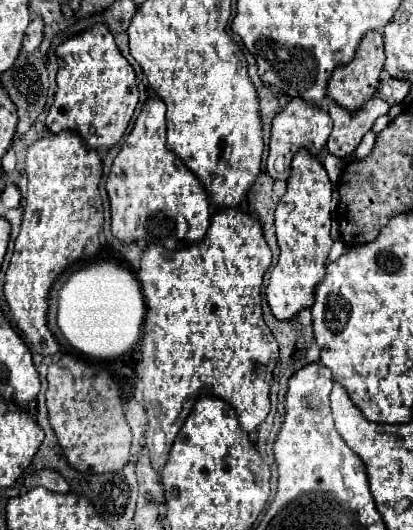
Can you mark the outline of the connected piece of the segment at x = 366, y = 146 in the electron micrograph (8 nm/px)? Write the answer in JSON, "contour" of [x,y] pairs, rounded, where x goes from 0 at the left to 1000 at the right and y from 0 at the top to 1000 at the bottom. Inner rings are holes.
{"contour":[[[896,245],[896,249],[881,257],[881,264],[867,272],[867,279],[857,283],[852,298],[886,298],[886,294],[901,287],[901,279],[906,279],[906,264],[910,264],[910,253]]]}

